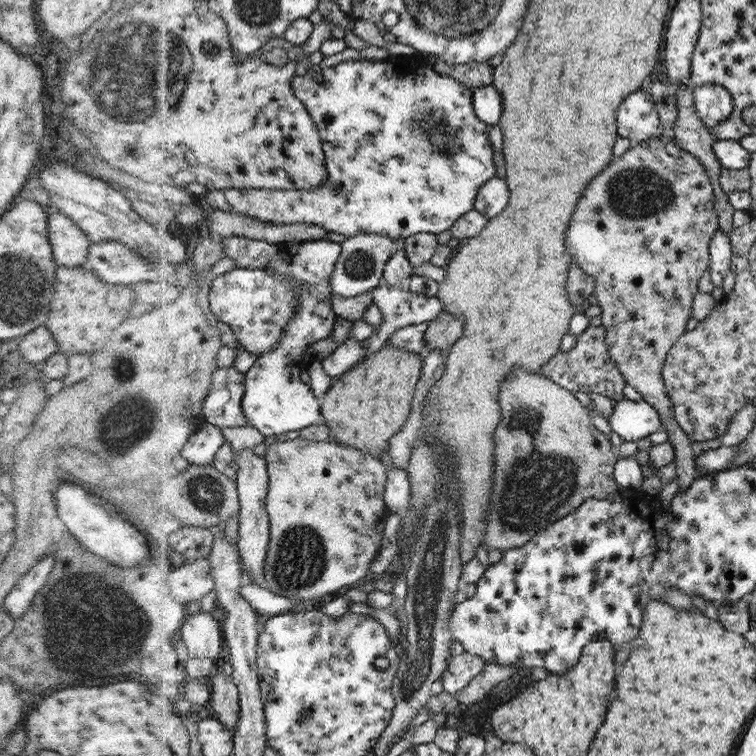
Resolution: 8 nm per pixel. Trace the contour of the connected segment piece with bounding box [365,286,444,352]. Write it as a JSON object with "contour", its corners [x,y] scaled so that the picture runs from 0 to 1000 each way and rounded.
{"contour":[[[505,378],[492,384],[491,390],[509,415],[509,425],[500,440],[483,451],[483,456],[492,466],[505,463],[526,437],[540,430],[574,423],[587,411],[578,392],[556,386],[542,388],[536,378]]]}

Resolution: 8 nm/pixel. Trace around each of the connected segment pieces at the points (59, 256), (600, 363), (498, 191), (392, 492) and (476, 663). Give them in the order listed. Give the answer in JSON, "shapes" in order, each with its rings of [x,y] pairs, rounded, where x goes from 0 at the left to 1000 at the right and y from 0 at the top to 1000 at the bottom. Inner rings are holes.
{"shapes":[[[[65,270],[61,276],[63,315],[75,352],[108,352],[118,335],[118,315],[94,288],[71,271]]],[[[796,430],[779,431],[766,442],[759,460],[738,466],[712,493],[758,520],[767,516],[767,519],[774,519],[778,522],[783,519],[798,521],[811,530],[828,528],[825,520],[823,520],[828,508],[827,499],[808,475],[804,455],[800,452],[800,440],[802,437]]],[[[649,235],[632,250],[627,275],[646,291],[659,286],[672,270],[672,249],[664,235]]],[[[509,598],[503,606],[505,606],[515,622],[511,668],[513,668],[516,679],[526,679],[536,684],[540,672],[542,672],[542,661],[545,661],[538,622],[524,620],[521,611],[519,611],[519,603],[513,598]]],[[[614,862],[594,870],[594,884],[583,894],[586,914],[594,918],[606,918],[614,913],[624,898],[638,889],[643,876],[631,865]]]]}

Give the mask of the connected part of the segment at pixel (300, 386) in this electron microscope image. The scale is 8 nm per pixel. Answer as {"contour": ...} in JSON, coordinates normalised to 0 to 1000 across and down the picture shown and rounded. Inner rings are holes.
{"contour":[[[437,316],[407,320],[368,321],[370,333],[354,352],[386,372],[378,373],[386,380],[396,394],[393,418],[378,435],[372,455],[360,466],[347,468],[336,484],[327,492],[327,517],[321,529],[324,546],[336,562],[351,577],[365,577],[402,569],[407,563],[425,561],[427,541],[421,532],[419,521],[411,508],[399,503],[399,492],[417,479],[415,471],[407,467],[413,455],[422,454],[442,442],[444,421],[450,419],[439,402],[442,384],[439,384],[438,365],[444,357],[452,339],[452,321]],[[402,377],[402,382],[396,378]]]}

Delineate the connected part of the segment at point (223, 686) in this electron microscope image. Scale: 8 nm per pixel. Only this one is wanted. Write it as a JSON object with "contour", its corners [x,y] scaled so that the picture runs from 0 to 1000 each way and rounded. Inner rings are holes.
{"contour":[[[288,886],[282,894],[280,937],[286,950],[291,951],[310,970],[320,950],[319,913],[311,894]]]}

